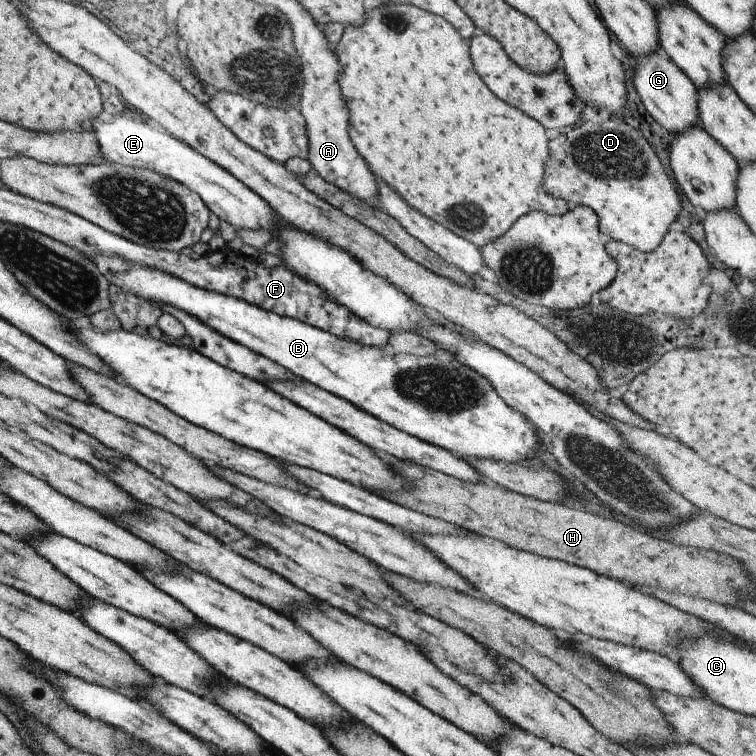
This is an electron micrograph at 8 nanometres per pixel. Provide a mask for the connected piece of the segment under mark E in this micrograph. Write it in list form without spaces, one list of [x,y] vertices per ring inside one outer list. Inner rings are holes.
[[[117,116],[112,122],[93,124],[99,154],[104,162],[119,163],[126,167],[151,169],[168,179],[176,180],[199,196],[205,206],[217,216],[237,229],[259,229],[275,232],[283,220],[252,190],[239,182],[230,172],[217,166],[194,148],[169,134],[163,134],[147,124],[133,120],[131,116]]]

